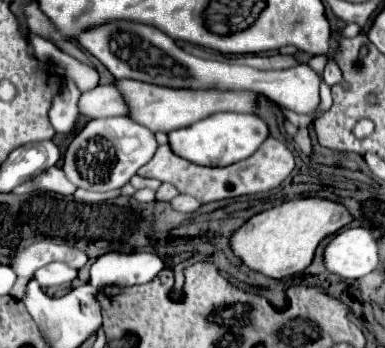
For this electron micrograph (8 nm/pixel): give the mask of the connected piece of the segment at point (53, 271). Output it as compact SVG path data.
M52 262L40 270L36 270L34 278L38 280L40 288L46 290L50 286L62 286L62 284L70 284L74 278L76 278L76 270L70 268L68 264L64 262Z

